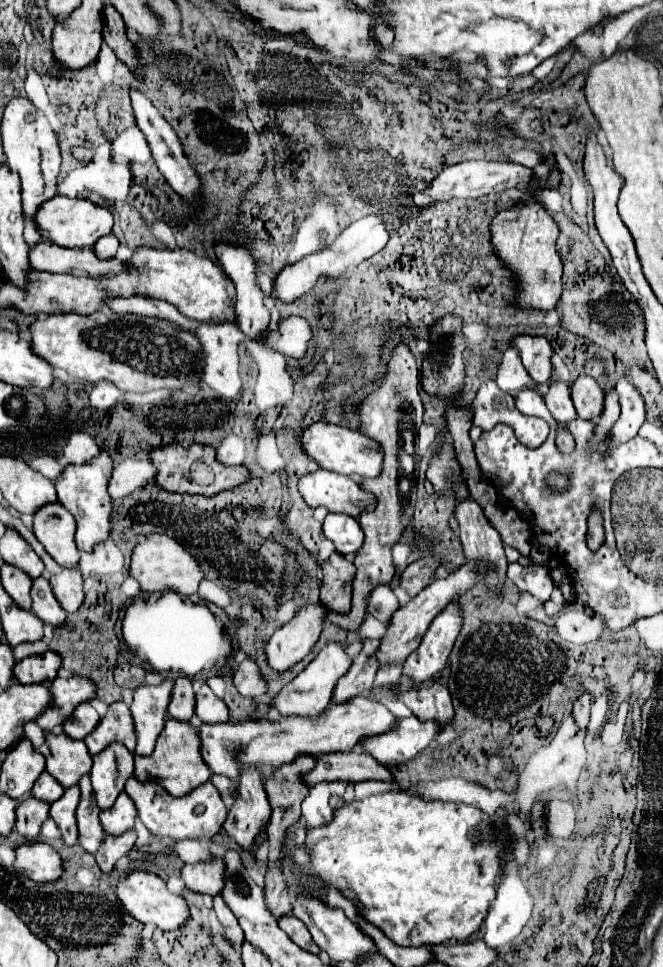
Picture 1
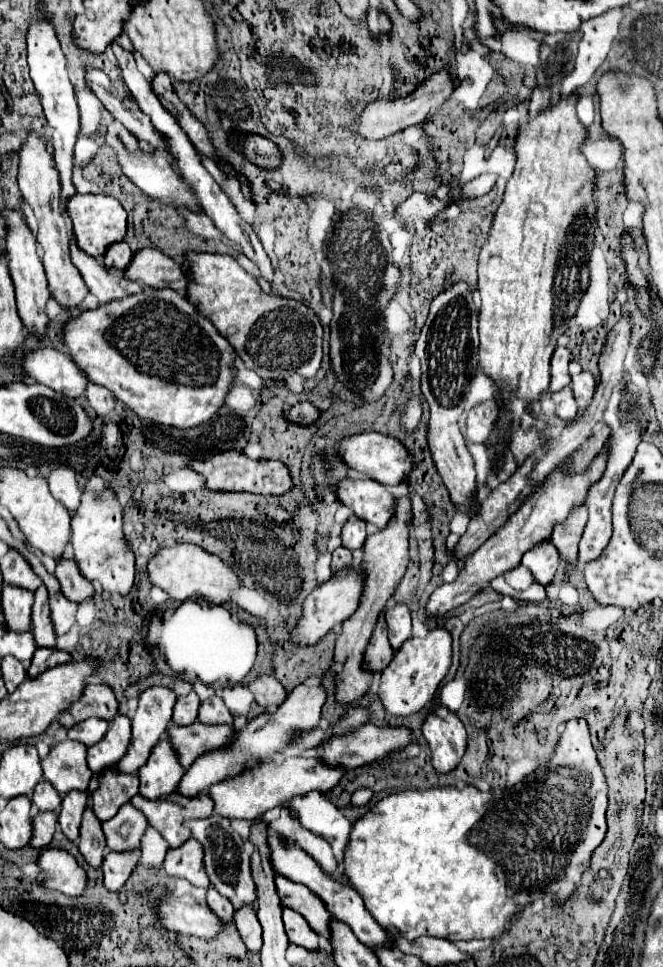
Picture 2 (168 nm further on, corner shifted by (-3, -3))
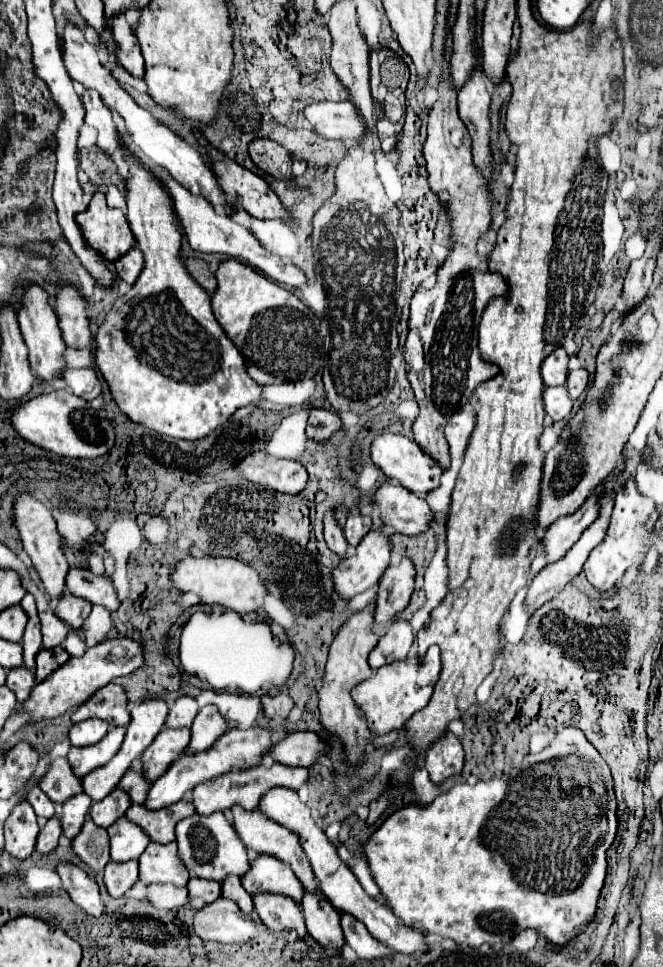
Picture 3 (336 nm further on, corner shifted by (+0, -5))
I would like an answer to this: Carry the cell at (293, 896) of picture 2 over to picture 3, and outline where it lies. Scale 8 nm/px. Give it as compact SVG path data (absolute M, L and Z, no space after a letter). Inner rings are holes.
M259 853L251 861L251 867L241 877L241 881L251 895L257 895L261 891L281 891L281 895L289 895L301 903L301 881L295 877L287 863L275 859L273 855Z

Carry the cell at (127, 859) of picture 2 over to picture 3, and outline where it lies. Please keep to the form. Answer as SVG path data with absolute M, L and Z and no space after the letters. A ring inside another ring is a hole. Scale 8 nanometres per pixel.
M109 861L105 867L105 887L111 897L121 897L125 891L129 891L137 881L137 861L125 861L115 863Z

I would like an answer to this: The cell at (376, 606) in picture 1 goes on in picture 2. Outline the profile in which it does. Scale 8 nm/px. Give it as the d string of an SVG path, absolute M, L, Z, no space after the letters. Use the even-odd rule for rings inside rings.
M396 603L396 605L392 605L384 611L384 617L386 617L386 623L388 623L390 645L392 645L392 649L398 649L410 637L410 629L412 629L408 605Z

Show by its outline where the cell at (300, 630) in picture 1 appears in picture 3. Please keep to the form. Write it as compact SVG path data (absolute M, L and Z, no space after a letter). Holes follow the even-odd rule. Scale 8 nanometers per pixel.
M383 523L379 529L371 529L365 539L357 545L353 557L345 557L333 571L337 593L351 599L365 589L379 583L383 571L391 559L391 539L383 533Z

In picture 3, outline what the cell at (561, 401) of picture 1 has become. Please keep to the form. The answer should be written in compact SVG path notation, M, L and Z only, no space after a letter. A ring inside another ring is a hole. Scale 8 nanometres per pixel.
M545 387L543 391L543 407L545 413L553 419L553 421L561 421L561 419L569 419L571 417L571 397L567 393L567 387Z

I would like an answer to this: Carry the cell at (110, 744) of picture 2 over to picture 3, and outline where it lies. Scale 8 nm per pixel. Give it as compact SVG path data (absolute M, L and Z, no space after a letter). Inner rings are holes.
M111 727L109 735L105 735L101 743L95 743L93 747L71 747L71 751L67 753L67 761L73 769L73 775L81 779L93 769L109 763L113 755L119 751L123 737L125 737L125 727Z

